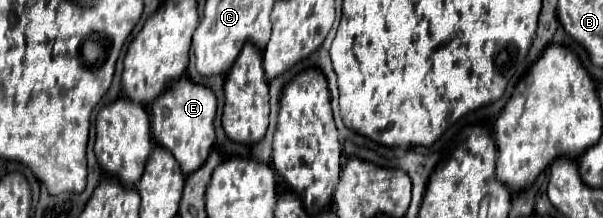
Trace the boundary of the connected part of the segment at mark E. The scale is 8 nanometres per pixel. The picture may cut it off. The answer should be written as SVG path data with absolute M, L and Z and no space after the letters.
M188 78L178 80L170 92L164 92L152 104L152 134L160 146L170 150L178 160L182 172L188 176L198 170L210 156L214 136L214 114L216 114L216 96L210 88L190 82Z

